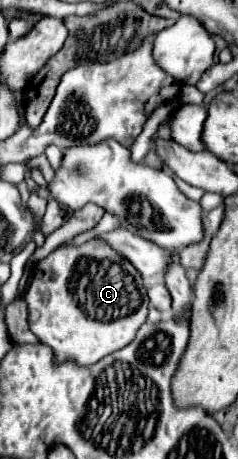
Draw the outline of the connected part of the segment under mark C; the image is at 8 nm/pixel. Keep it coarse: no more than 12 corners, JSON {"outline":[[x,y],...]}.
{"outline":[[99,239],[37,263],[23,299],[57,363],[145,323],[137,269]]}

